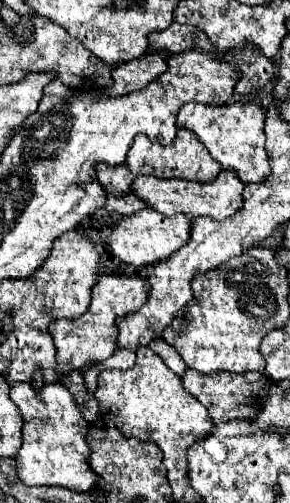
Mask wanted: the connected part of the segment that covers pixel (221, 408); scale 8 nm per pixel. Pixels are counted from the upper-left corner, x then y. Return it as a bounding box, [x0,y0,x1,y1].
[182,369,270,427]

